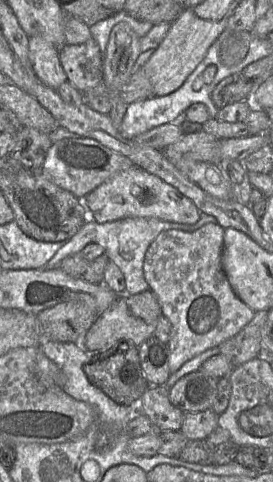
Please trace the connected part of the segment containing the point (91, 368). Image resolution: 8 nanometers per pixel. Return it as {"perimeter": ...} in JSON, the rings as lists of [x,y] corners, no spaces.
{"perimeter":[[[121,340],[103,352],[86,351],[87,362],[83,370],[89,381],[118,404],[134,405],[150,387],[141,367],[138,347],[128,340]]]}

